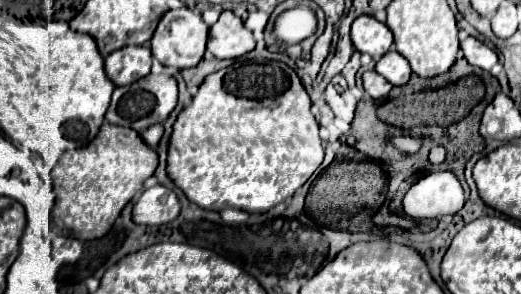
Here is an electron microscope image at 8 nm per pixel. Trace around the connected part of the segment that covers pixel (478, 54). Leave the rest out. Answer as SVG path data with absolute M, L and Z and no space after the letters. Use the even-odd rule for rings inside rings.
M468 36L466 40L460 42L460 50L464 52L464 58L468 60L470 66L476 66L482 70L490 70L498 62L496 52L472 36Z

